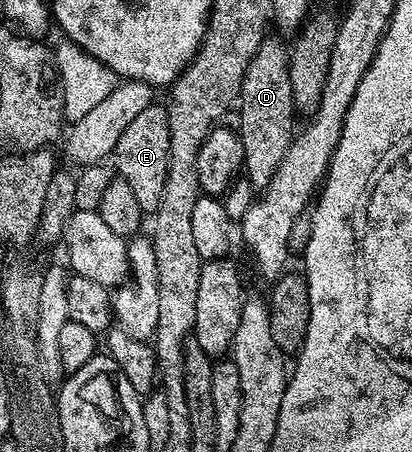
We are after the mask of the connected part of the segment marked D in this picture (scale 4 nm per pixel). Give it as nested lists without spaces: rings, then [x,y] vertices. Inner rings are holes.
[[[274,35],[264,38],[253,61],[246,69],[237,100],[237,112],[239,111],[237,130],[242,143],[245,179],[247,175],[248,181],[257,191],[262,191],[273,179],[289,145],[295,138],[293,115],[295,116],[297,110],[288,71],[289,54],[288,46],[283,45]]]

